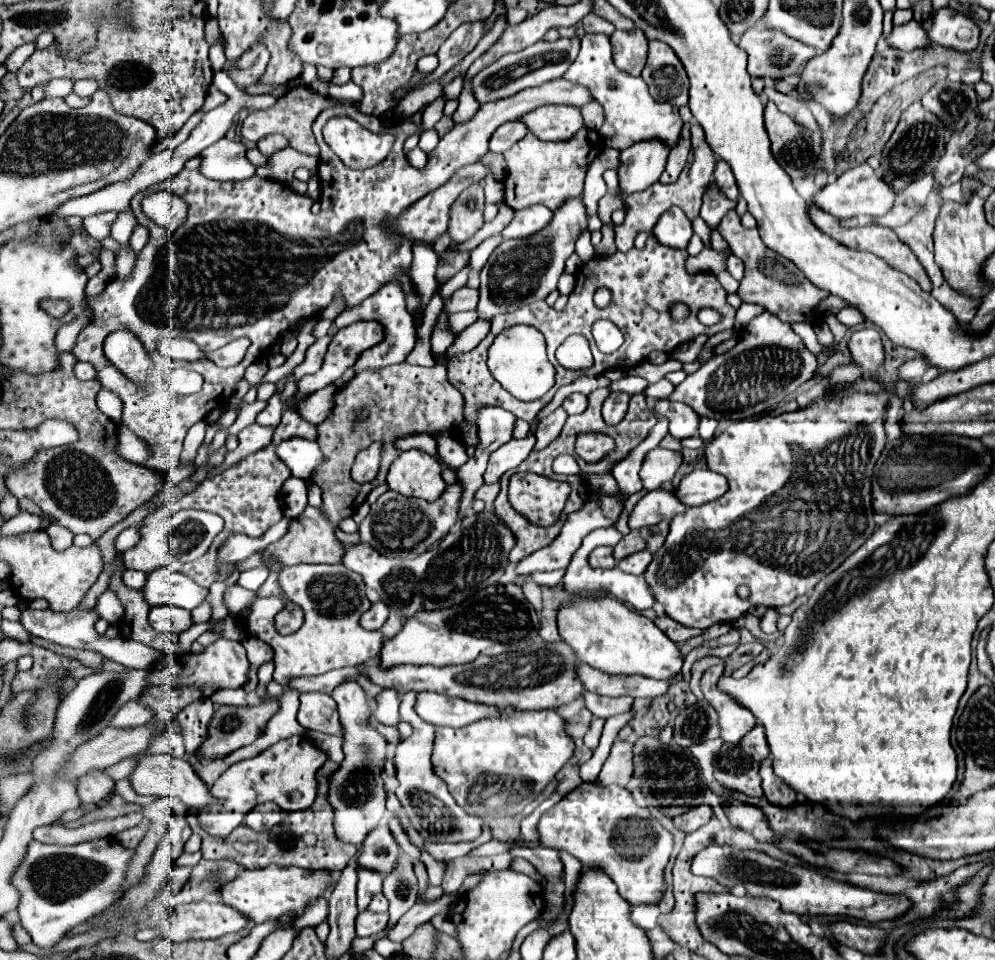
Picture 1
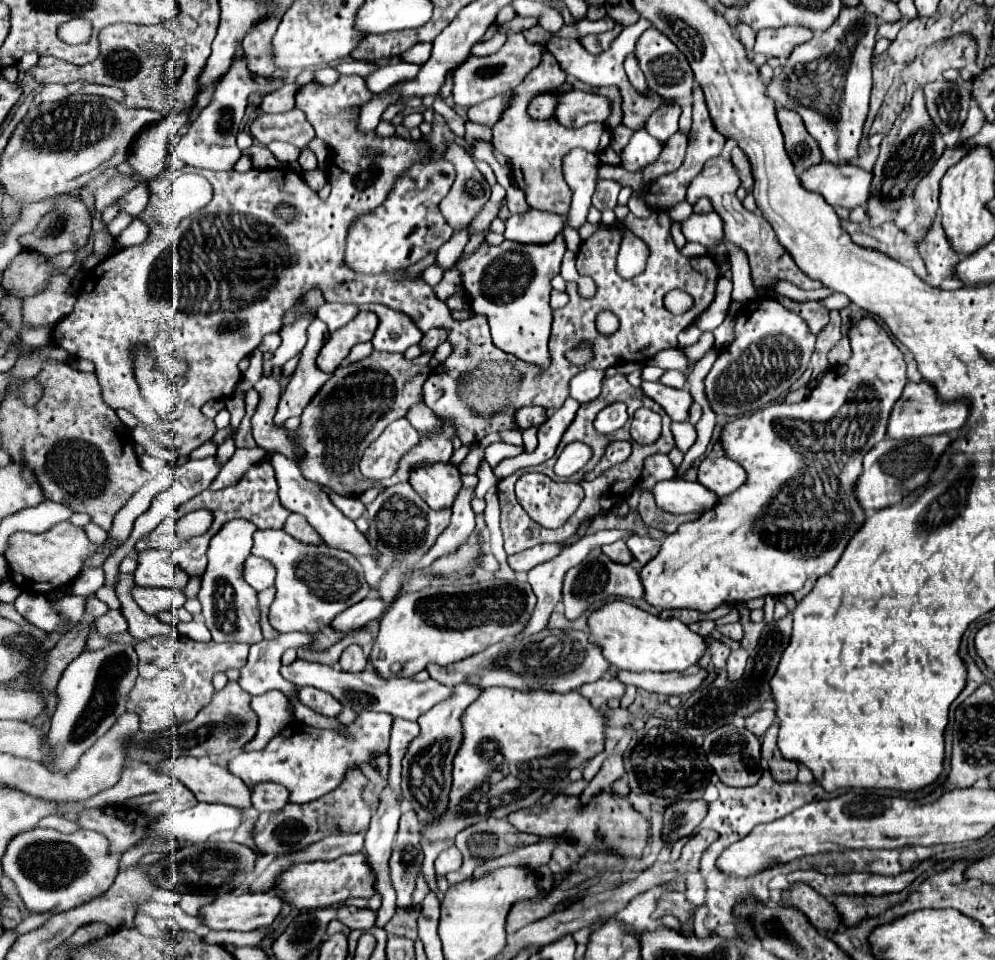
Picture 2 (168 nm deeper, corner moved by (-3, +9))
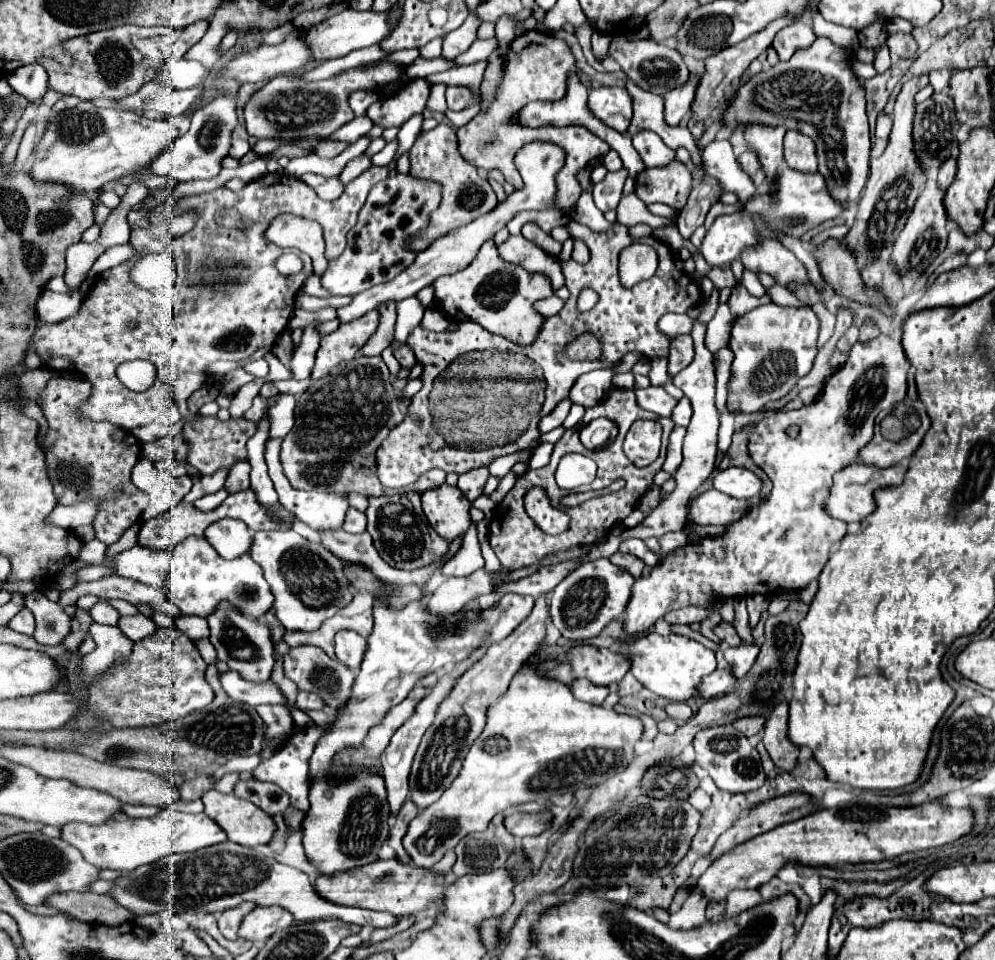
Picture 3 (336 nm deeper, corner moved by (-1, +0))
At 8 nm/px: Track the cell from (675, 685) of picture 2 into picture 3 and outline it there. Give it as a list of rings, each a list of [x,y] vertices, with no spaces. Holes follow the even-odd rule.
[[[723,669],[723,671],[713,671],[711,675],[703,677],[701,683],[697,685],[697,697],[699,699],[711,699],[717,695],[727,693],[729,689],[733,689],[735,677],[731,673],[731,669]]]

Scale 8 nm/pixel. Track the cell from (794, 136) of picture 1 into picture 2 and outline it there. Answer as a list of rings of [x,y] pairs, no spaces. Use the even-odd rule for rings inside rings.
[[[779,110],[777,120],[785,136],[785,148],[797,170],[805,170],[821,162],[821,150],[807,132],[803,120],[793,110]]]

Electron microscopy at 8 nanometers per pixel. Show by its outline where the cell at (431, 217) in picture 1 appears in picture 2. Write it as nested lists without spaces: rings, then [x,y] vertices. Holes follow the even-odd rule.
[[[431,160],[427,164],[415,164],[395,180],[391,194],[375,210],[357,216],[347,232],[345,264],[357,274],[383,274],[399,272],[451,238],[453,228],[447,226],[439,212],[439,202],[447,196],[455,180],[455,168],[447,160]]]

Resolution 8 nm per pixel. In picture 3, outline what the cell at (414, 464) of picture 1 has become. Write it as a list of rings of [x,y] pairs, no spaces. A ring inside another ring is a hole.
[[[441,483],[435,489],[421,493],[421,503],[431,527],[447,541],[455,539],[457,535],[463,535],[471,525],[471,503],[459,491],[459,487]]]

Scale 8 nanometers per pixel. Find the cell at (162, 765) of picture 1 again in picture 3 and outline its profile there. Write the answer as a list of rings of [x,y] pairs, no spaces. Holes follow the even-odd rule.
[[[217,789],[205,791],[201,801],[205,815],[227,833],[229,841],[249,847],[269,843],[275,831],[273,817],[265,815],[253,803],[239,799],[235,793],[221,793]]]

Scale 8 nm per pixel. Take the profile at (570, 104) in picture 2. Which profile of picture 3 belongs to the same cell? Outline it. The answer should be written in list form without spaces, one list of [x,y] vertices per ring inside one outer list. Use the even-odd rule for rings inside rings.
[[[621,87],[591,89],[587,107],[599,121],[603,121],[619,133],[623,133],[629,127],[629,119],[633,117],[629,93]]]

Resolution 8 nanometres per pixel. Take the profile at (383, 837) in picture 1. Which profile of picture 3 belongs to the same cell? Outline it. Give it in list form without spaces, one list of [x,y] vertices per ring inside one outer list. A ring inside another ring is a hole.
[[[241,903],[239,907],[233,907],[233,909],[229,909],[229,911],[223,911],[223,913],[219,915],[219,919],[217,919],[217,925],[219,925],[221,935],[223,935],[225,939],[231,939],[231,941],[237,939],[237,927],[239,927],[243,915],[249,913],[253,907],[255,907],[255,903]]]

